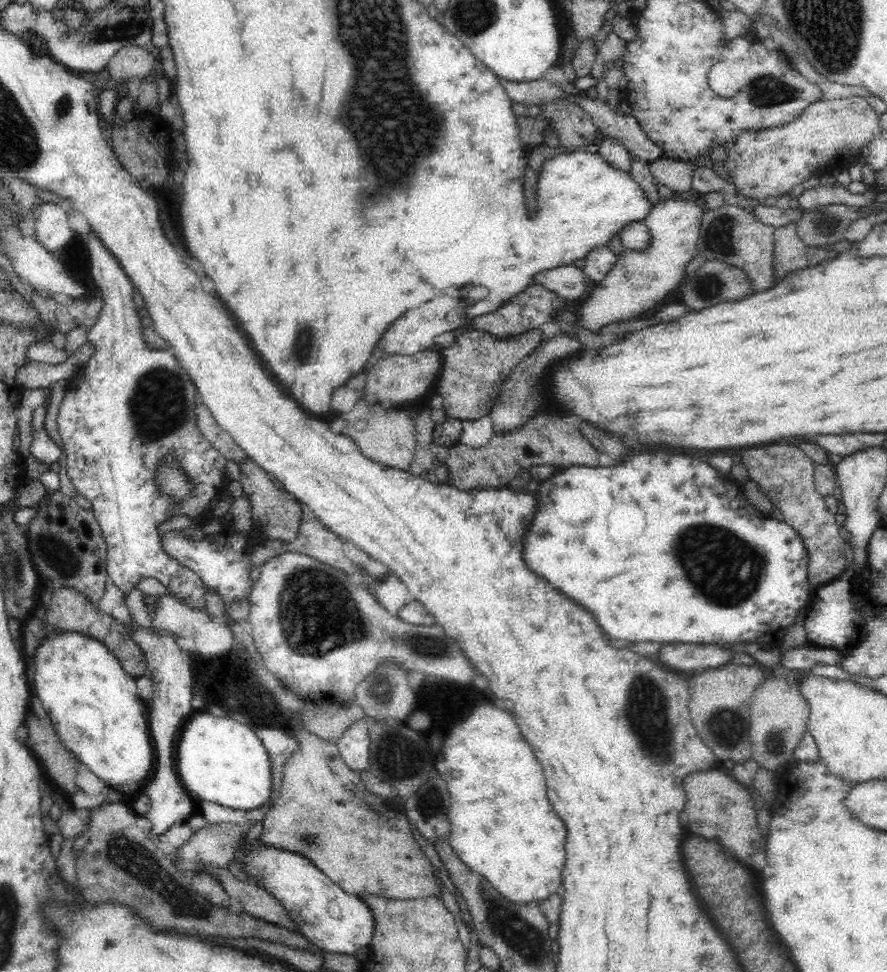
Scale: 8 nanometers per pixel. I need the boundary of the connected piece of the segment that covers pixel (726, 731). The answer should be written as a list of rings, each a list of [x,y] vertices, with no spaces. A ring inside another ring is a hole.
[[[728,662],[716,670],[706,670],[702,676],[688,679],[690,720],[698,732],[697,736],[713,750],[718,760],[732,760],[735,764],[744,764],[750,760],[752,749],[749,741],[749,704],[756,684],[764,678],[758,666]]]

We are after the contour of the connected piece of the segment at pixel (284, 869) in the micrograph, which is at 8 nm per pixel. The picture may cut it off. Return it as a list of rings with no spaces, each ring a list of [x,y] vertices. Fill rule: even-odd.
[[[258,841],[245,862],[249,880],[260,881],[262,888],[276,897],[292,920],[299,925],[301,935],[318,949],[356,955],[372,943],[375,917],[370,906],[362,899],[344,892],[305,858],[281,850],[263,848]]]

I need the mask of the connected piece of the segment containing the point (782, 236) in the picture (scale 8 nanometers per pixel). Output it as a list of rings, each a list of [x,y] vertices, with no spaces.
[[[797,224],[775,230],[773,246],[773,278],[781,281],[789,272],[808,267],[805,255],[806,244],[797,234]]]

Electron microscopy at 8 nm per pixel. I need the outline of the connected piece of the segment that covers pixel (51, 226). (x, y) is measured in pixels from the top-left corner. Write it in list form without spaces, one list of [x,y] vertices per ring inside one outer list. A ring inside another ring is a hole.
[[[44,203],[34,209],[35,239],[48,251],[61,250],[66,243],[74,241],[76,233],[68,227],[68,213],[56,203]]]

